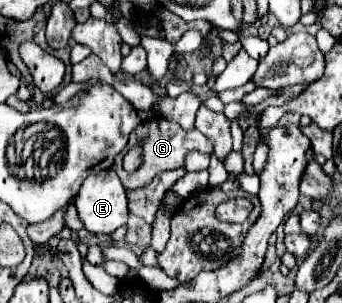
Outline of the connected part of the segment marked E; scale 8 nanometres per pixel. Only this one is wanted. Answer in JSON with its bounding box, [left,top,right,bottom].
[74,169,128,233]

